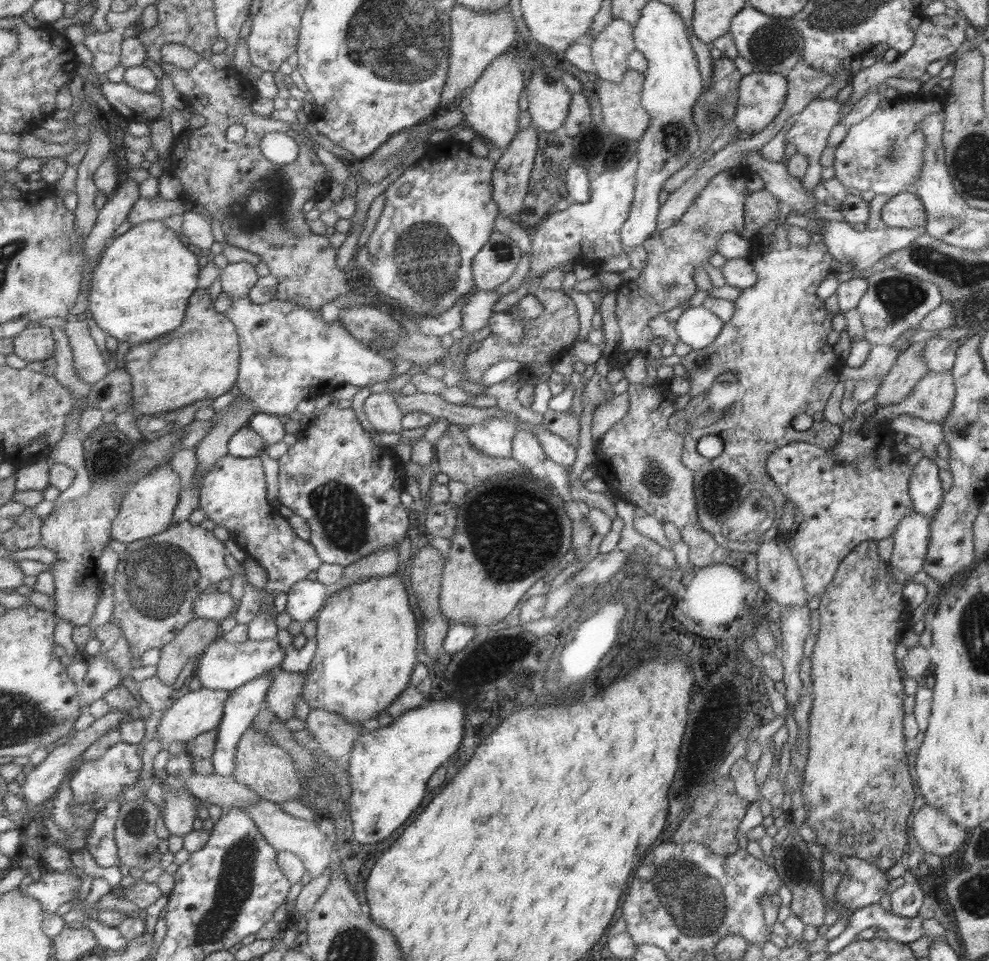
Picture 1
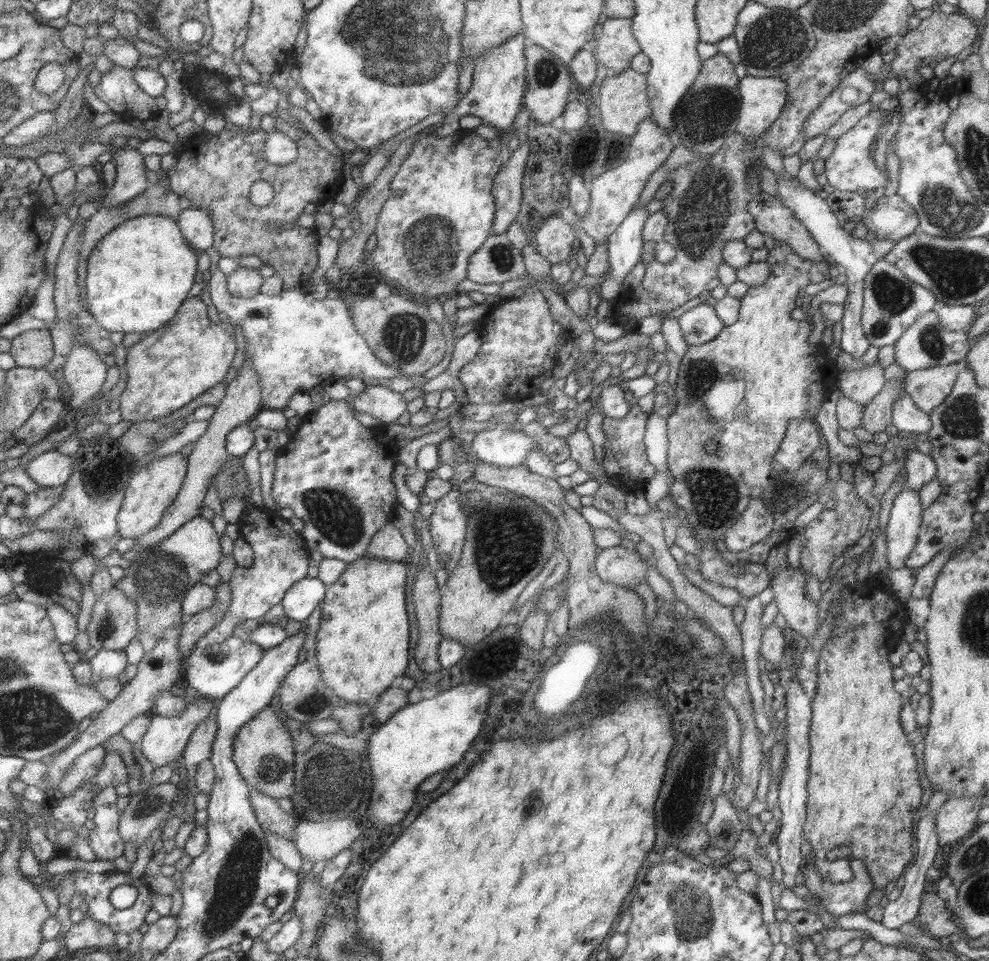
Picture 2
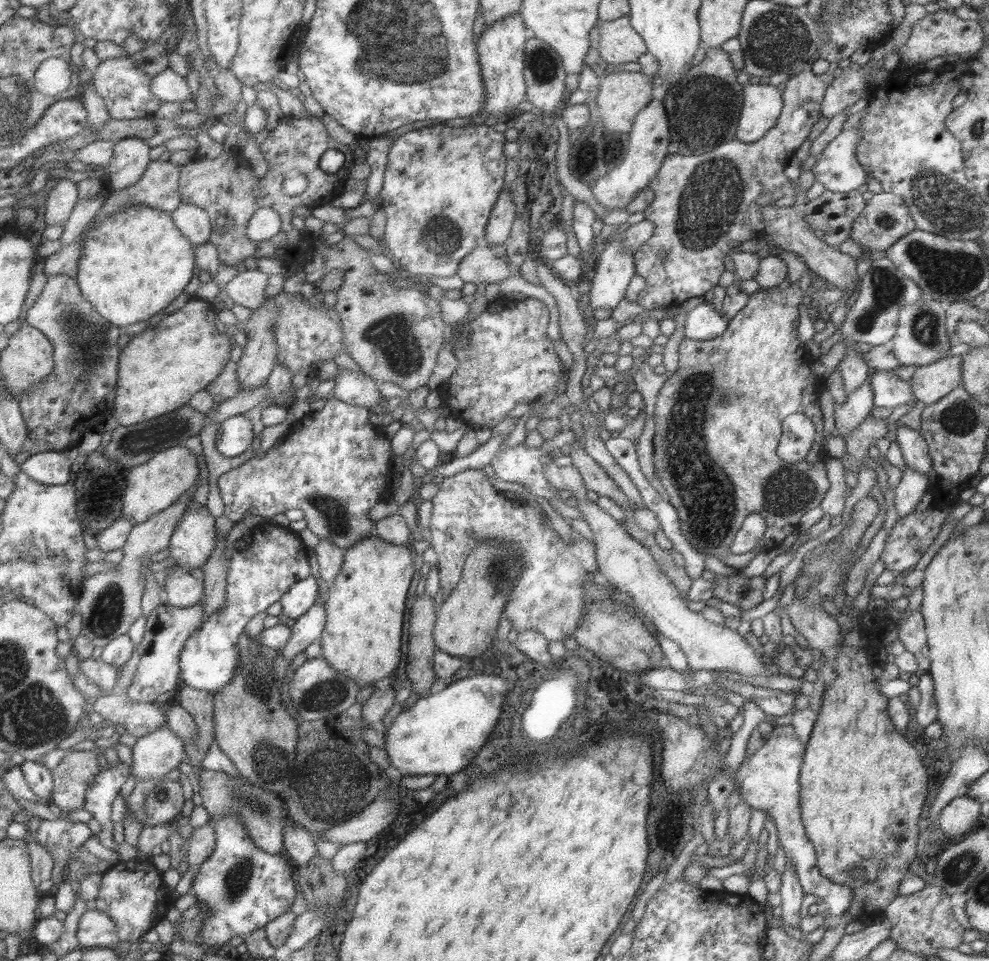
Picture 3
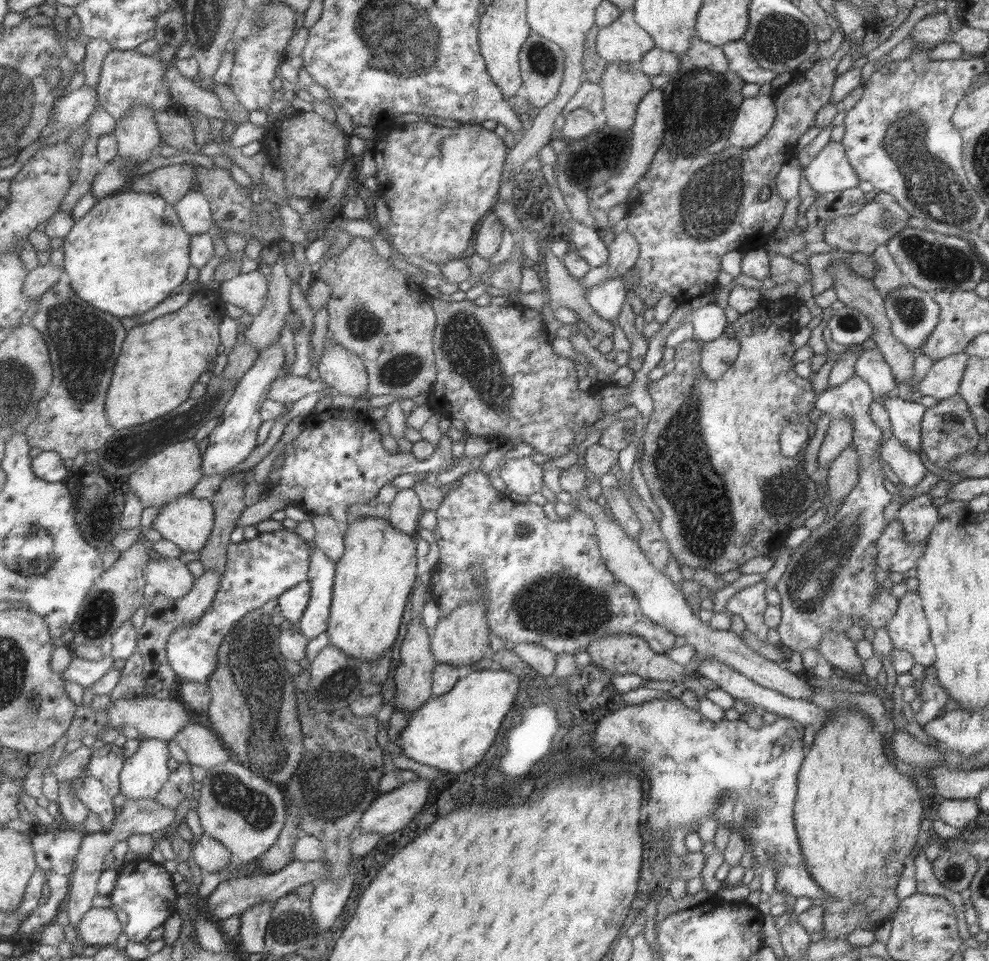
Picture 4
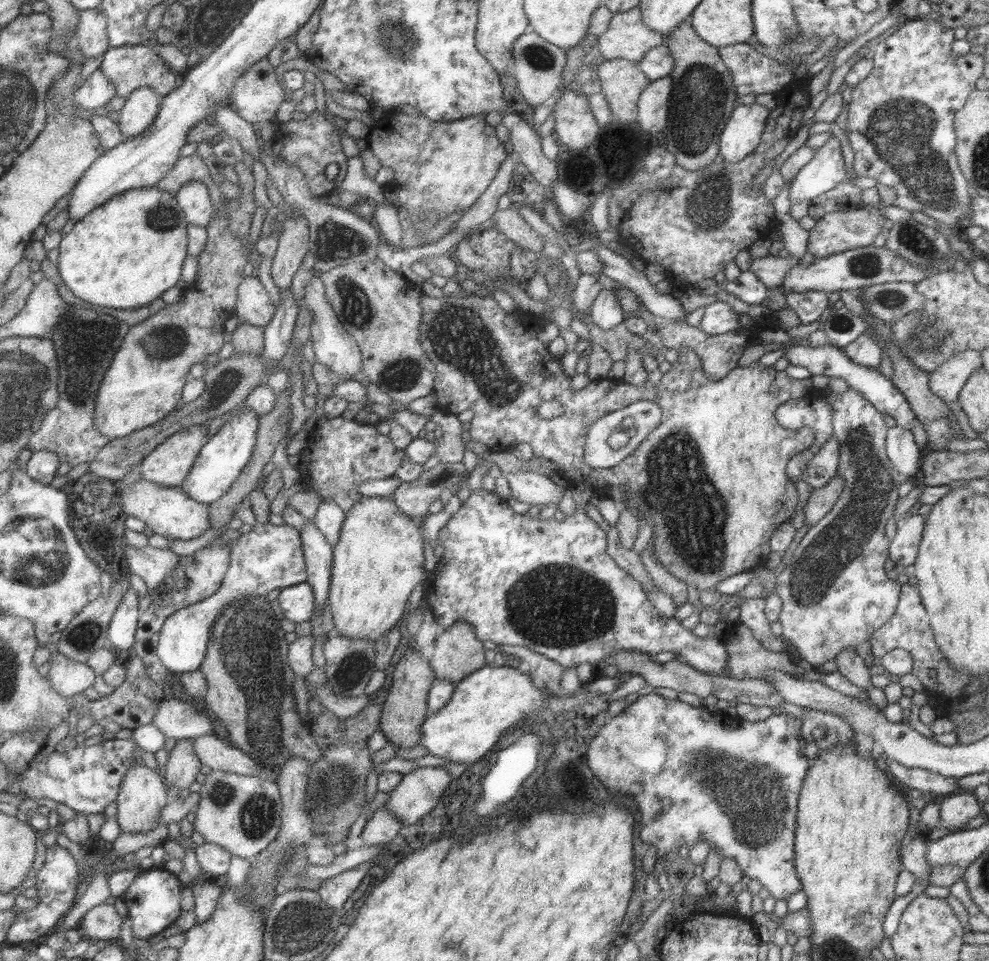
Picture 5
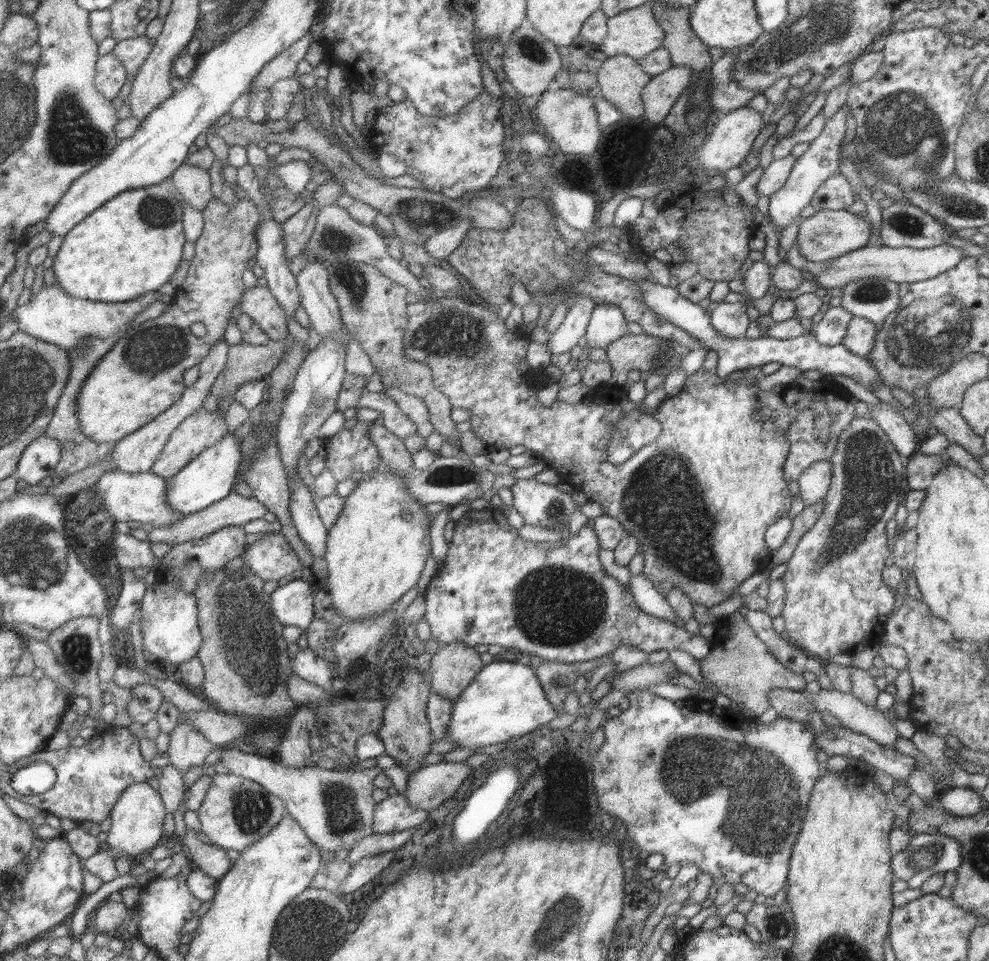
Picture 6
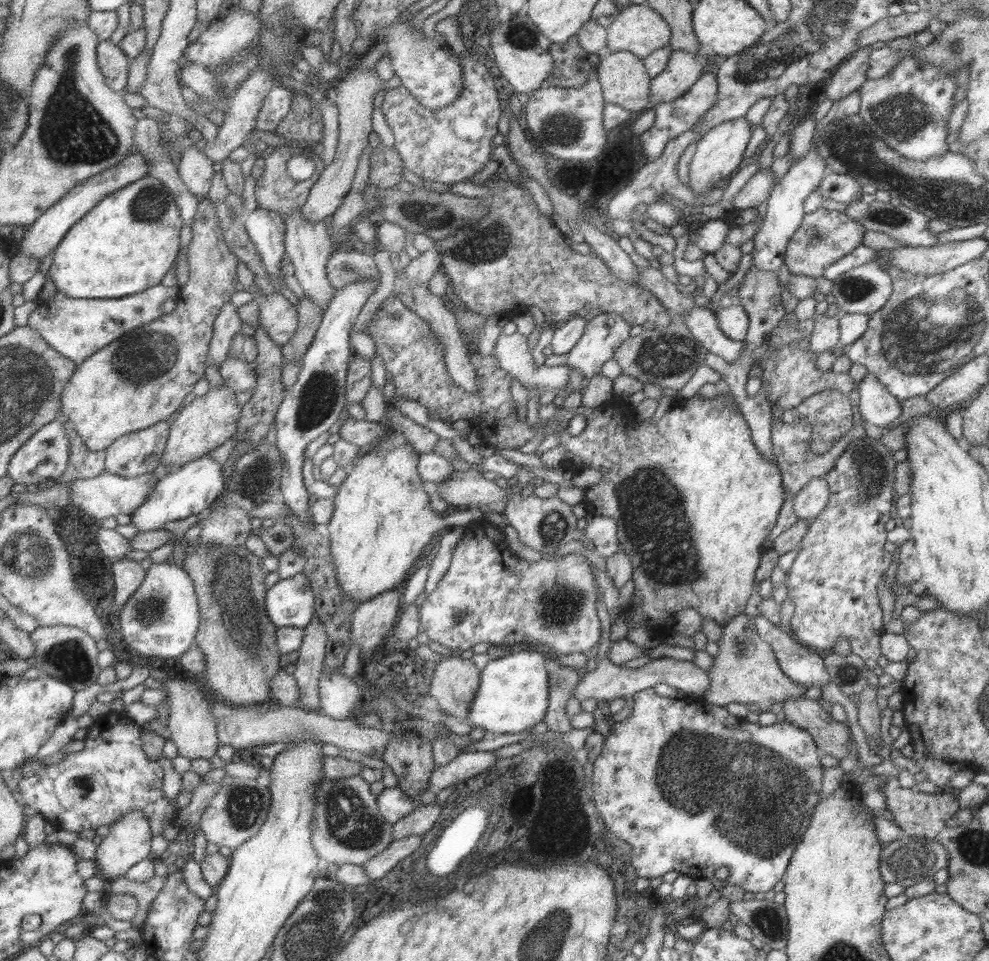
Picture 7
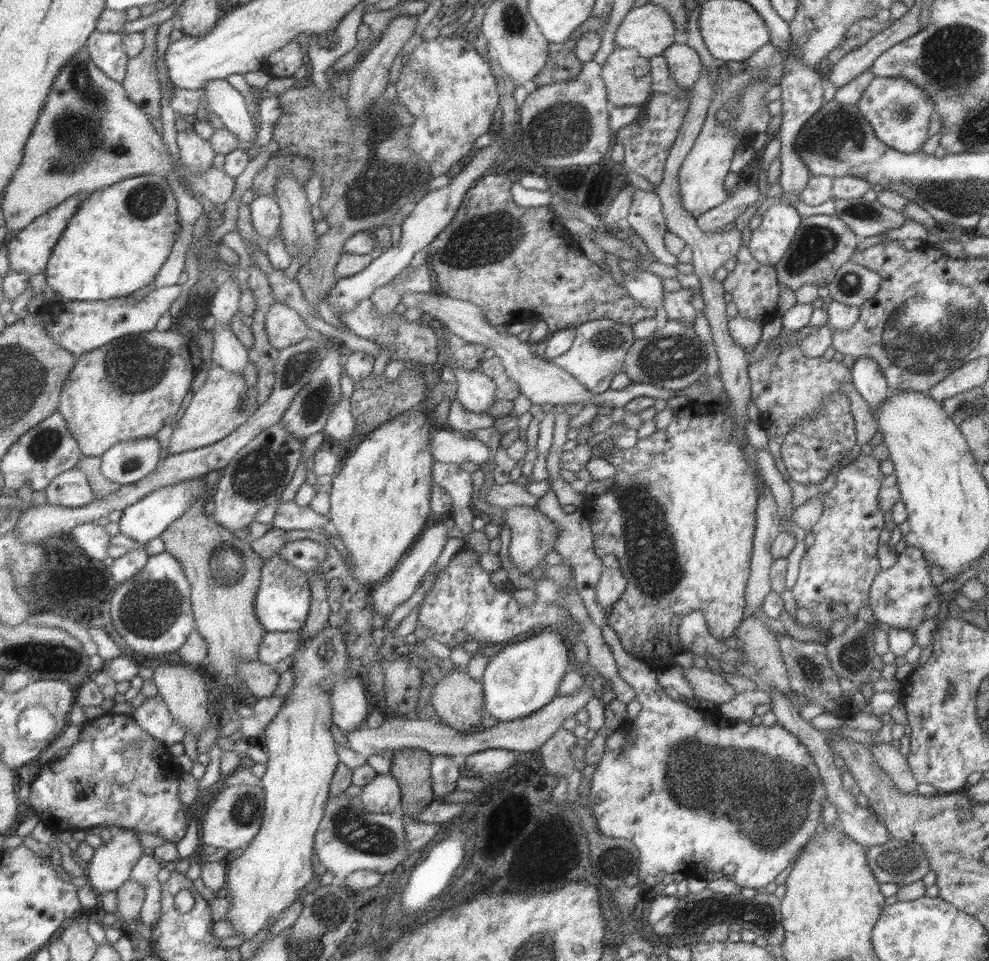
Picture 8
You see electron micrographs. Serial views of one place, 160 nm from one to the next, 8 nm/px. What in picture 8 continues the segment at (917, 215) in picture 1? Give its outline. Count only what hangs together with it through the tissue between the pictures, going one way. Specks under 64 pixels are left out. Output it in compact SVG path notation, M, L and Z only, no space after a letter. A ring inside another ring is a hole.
M817 214L803 218L791 245L772 267L777 273L777 283L794 291L802 284L821 285L828 282L845 262L852 259L858 243L859 239L847 225L833 215Z

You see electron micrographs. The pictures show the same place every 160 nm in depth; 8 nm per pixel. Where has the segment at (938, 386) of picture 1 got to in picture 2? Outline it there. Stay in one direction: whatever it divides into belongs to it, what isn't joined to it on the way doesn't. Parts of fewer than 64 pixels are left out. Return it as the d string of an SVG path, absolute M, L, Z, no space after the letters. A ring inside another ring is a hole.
M956 363L906 371L904 391L915 406L929 414L950 393L958 375Z

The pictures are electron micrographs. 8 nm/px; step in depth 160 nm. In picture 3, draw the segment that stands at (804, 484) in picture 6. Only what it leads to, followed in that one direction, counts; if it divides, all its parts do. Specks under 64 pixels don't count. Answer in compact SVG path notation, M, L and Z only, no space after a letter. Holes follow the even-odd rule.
M866 380L857 390L847 395L844 403L834 406L832 416L839 438L844 439L870 414L873 406L872 400L873 393Z

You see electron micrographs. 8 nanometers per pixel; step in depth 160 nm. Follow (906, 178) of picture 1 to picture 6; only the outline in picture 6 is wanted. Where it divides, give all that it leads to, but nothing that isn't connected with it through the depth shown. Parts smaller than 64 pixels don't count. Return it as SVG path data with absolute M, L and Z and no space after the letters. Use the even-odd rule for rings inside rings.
M845 104L824 120L824 126L819 135L810 142L807 150L793 161L793 166L785 179L785 183L783 183L783 187L769 197L767 218L770 225L773 225L775 229L783 230L787 225L793 223L797 217L800 217L800 211L809 205L821 182L831 175L838 174L838 167L841 163L838 152L845 134L845 114L847 114L847 110L848 105Z

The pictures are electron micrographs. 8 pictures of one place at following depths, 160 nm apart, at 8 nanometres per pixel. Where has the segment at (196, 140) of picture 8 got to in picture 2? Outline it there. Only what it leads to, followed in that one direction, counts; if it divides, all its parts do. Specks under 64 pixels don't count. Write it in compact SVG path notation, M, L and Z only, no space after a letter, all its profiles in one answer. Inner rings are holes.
M194 207L187 208L177 222L186 240L195 248L207 250L215 247L215 223L209 213Z

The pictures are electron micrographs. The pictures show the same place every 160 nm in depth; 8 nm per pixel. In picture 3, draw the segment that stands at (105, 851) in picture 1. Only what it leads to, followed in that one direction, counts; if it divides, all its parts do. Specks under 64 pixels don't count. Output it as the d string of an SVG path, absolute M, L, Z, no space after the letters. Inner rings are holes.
M118 763L109 765L100 770L94 778L91 788L86 792L84 810L92 814L92 817L100 824L101 831L97 835L101 844L108 849L115 849L113 841L113 802L123 790L123 784L127 784L127 778L132 774L129 764Z

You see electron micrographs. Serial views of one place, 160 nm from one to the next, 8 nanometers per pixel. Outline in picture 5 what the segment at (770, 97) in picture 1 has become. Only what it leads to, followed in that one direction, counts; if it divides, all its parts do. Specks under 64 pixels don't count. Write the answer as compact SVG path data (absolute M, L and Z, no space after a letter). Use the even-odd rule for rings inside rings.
M755 102L736 104L719 134L718 158L725 162L739 162L753 152L759 144L768 113L767 108Z

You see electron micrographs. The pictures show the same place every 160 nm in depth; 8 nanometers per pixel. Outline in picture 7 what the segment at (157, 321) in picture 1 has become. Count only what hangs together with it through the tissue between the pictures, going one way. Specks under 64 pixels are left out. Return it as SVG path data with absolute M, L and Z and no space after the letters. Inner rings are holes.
M150 174L141 180L128 184L127 188L121 188L121 191L109 194L109 197L97 204L85 219L75 224L69 230L68 236L61 242L61 245L54 252L53 267L50 269L51 280L54 282L58 291L64 292L71 298L125 298L138 292L143 292L152 286L157 286L163 282L165 274L175 266L175 260L181 248L181 228L184 226L184 218L182 217L180 206L177 205L176 197L171 193L168 186L158 178L152 177Z

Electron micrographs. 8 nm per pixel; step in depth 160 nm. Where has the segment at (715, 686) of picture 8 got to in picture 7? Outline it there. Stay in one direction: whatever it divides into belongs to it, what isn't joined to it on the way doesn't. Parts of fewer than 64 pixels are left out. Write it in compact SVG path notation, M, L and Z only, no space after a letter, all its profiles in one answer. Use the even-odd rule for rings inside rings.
M592 563L588 565L595 585L595 615L597 615L597 619L599 620L601 642L597 651L595 669L591 672L582 672L579 683L575 686L575 690L573 690L570 699L575 699L579 701L579 703L590 698L596 701L605 700L610 702L613 698L619 698L619 696L632 697L639 692L639 690L652 688L658 682L665 684L665 686L673 686L675 690L681 691L682 693L688 693L690 698L699 699L699 695L703 695L703 693L709 689L709 676L707 676L706 670L697 668L692 662L679 661L671 657L659 657L640 668L631 669L625 668L623 665L613 664L607 658L610 643L610 616L603 602L602 588L598 586L596 581L596 566Z

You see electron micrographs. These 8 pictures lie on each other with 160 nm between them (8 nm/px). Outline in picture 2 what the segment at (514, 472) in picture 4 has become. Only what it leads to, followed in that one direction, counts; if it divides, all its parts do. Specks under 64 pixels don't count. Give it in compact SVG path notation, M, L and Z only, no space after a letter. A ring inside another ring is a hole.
M497 426L477 432L471 441L470 452L474 458L497 468L513 468L523 466L530 450L536 447L535 438Z

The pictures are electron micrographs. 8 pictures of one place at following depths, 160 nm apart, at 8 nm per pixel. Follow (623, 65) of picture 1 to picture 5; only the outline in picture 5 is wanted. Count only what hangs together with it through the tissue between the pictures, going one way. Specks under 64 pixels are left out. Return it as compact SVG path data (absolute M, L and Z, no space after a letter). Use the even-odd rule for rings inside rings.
M634 6L625 12L612 13L608 28L598 36L597 47L603 60L625 59L638 63L650 48L663 44L665 38L643 24L640 8Z

